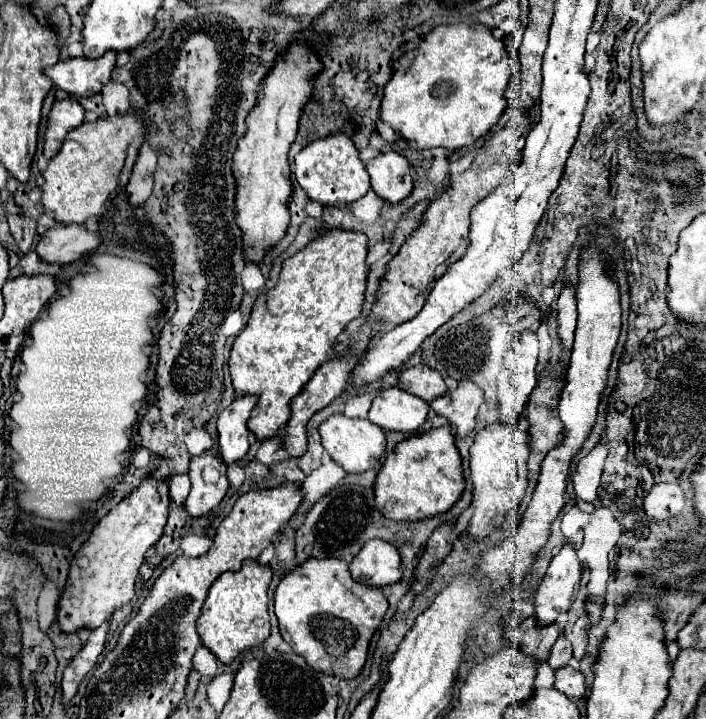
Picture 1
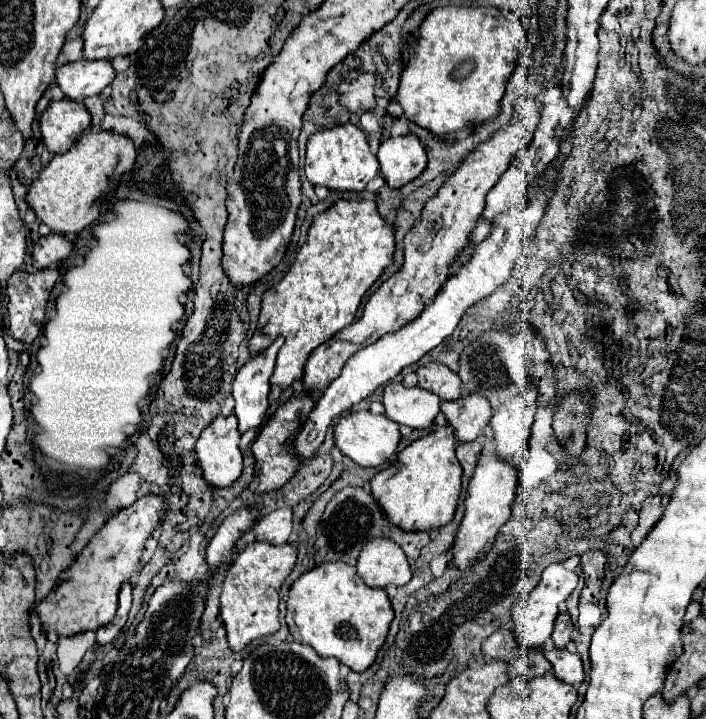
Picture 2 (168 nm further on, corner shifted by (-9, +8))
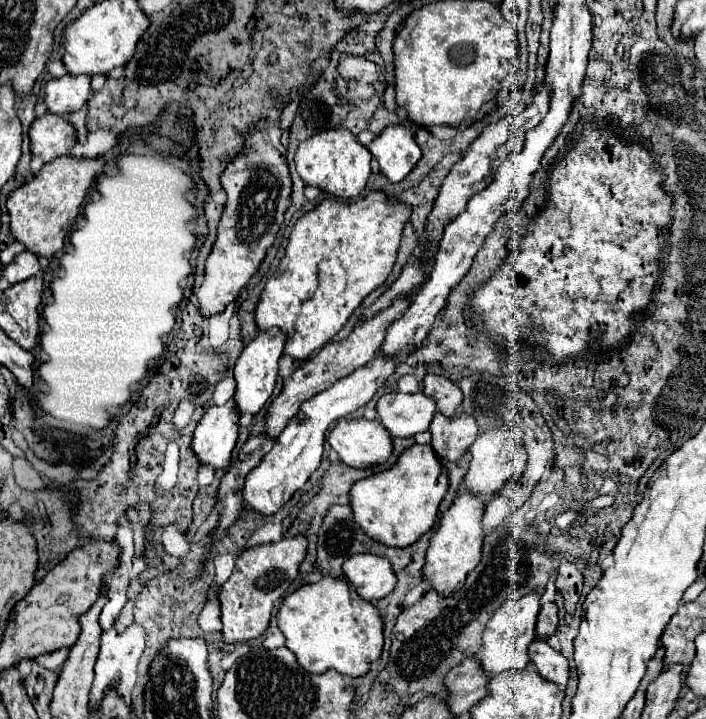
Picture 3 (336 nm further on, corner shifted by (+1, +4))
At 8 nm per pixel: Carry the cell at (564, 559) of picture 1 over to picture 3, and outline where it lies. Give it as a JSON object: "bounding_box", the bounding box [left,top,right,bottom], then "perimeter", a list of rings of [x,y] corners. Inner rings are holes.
{"bounding_box":[477,592,541,676],"perimeter":[[[531,592],[519,600],[505,600],[495,610],[495,614],[487,622],[487,628],[483,634],[483,642],[481,642],[483,648],[477,654],[479,666],[485,674],[495,676],[501,672],[521,672],[529,664],[527,648],[537,638],[535,636],[535,622],[537,622],[537,614],[541,608],[539,600],[541,600],[539,594]]]}

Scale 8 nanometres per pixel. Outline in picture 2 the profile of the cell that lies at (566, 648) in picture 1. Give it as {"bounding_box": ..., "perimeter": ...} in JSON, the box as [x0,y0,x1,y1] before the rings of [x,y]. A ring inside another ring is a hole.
{"bounding_box":[551,612,573,648],"perimeter":[[[569,612],[559,614],[559,620],[555,620],[555,630],[551,634],[555,648],[565,648],[571,640],[571,632],[573,632],[573,622],[571,622]]]}

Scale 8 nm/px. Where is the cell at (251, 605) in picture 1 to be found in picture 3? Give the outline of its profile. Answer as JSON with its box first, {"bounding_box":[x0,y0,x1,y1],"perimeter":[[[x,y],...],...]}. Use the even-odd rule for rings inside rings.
{"bounding_box":[219,534,307,644],"perimeter":[[[299,534],[283,538],[273,544],[251,546],[235,560],[235,570],[223,584],[223,590],[219,594],[225,642],[229,644],[247,642],[259,638],[269,628],[269,618],[275,600],[281,598],[291,586],[291,582],[297,578],[305,554],[307,554],[307,538]]]}

